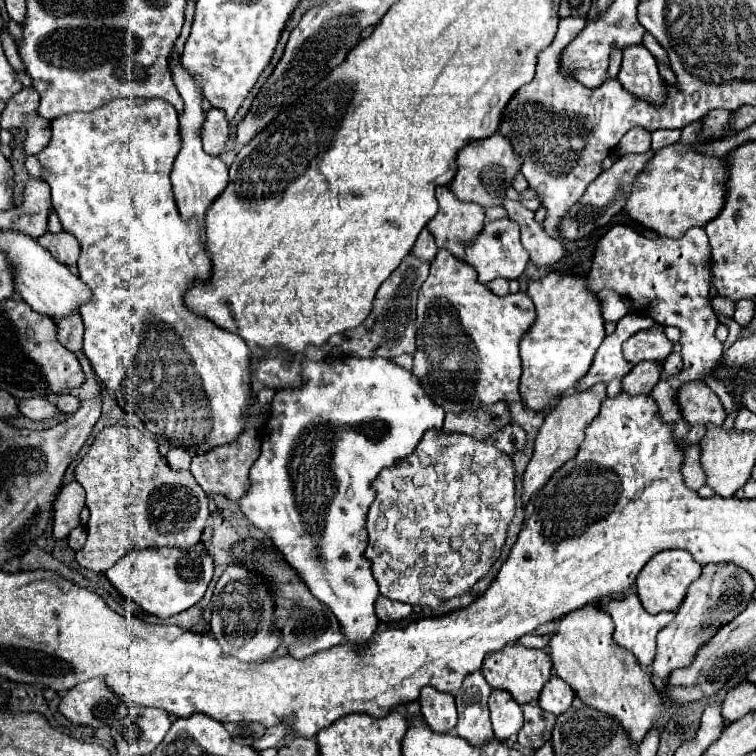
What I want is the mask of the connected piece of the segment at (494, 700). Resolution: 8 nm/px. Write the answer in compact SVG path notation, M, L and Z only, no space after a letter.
M493 690L489 696L489 712L495 736L499 740L507 740L523 726L521 706L513 700L513 696L509 696L509 692Z

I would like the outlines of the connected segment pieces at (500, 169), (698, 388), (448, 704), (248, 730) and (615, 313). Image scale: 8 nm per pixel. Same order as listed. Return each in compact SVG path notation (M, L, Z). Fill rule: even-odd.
M495 134L487 140L475 140L457 152L457 174L451 180L451 190L459 200L477 202L479 206L499 206L505 196L505 186L511 184L513 176L519 172L521 160L513 154L509 140ZM507 172L507 180L505 180Z
M691 382L679 388L679 406L689 424L723 424L725 410L719 396L705 382Z
M425 686L419 696L421 714L433 732L451 732L457 724L455 698L449 692L439 692L431 686Z
M225 724L225 728L231 738L243 746L253 746L255 740L259 740L259 736L265 732L263 724Z
M601 290L601 292L597 292L597 300L599 300L601 316L605 322L619 322L625 314L631 312L631 302L623 300L615 292Z

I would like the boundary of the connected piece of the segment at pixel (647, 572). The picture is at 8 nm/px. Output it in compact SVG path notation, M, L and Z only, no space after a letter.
M671 550L671 552L659 552L659 556L653 556L645 566L643 572L639 572L635 580L637 596L643 604L643 608L649 614L659 614L665 610L677 610L683 602L683 596L691 582L695 582L701 576L701 566L695 564L693 556L683 550Z

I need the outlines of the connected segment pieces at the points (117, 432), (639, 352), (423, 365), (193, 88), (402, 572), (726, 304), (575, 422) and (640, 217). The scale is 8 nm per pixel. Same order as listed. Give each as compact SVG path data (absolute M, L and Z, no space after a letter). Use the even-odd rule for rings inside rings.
M119 424L103 428L77 464L75 480L85 488L85 506L91 512L87 522L87 542L77 552L77 562L83 568L103 572L133 548L191 548L201 542L201 534L211 514L209 498L189 470L169 468L165 456L161 456L157 450L157 440L141 434L137 428Z
M653 324L649 330L637 332L623 344L623 356L631 364L639 364L643 360L663 360L673 350L673 344L665 338L663 326Z
M439 250L431 262L429 278L419 288L413 374L421 378L425 392L433 402L443 406L445 412L461 412L499 400L521 402L519 340L533 320L535 308L527 294L495 296L485 284L477 282L475 270L465 260L451 256L447 250ZM469 370L475 370L473 378L469 378ZM433 372L453 380L467 376L467 384L461 384L465 390L445 390L441 386L443 380L427 380Z
M173 54L169 58L169 70L175 82L177 92L183 98L183 112L179 114L179 136L181 136L181 150L175 158L173 170L171 170L171 184L173 184L173 194L175 202L179 206L181 216L187 220L189 216L195 216L199 220L199 226L203 228L203 216L209 208L209 204L223 192L227 184L227 166L215 158L209 156L199 140L199 130L203 128L205 120L205 110L201 108L203 102L203 92L199 92L199 84L195 84L195 76L191 72L183 72L183 64L179 64L179 54Z
M427 430L415 452L383 470L371 488L375 488L375 500L367 512L369 546L365 556L371 562L381 596L411 606L439 608L451 598L469 592L499 560L507 528L515 516L515 466L511 456L497 452L489 440Z
M713 296L711 306L721 316L727 316L727 318L733 316L733 300L723 300L723 296Z
M595 384L587 390L575 390L571 394L565 394L557 406L549 410L545 416L545 422L539 430L539 436L535 440L535 452L533 458L525 470L525 480L523 480L523 500L529 502L529 498L551 478L551 474L563 466L569 458L573 458L579 450L579 444L583 442L583 430L585 426L599 414L601 402L605 400L605 388L607 384Z
M701 122L683 128L681 140L673 146L657 150L651 164L647 164L633 182L633 192L625 206L627 214L645 228L659 232L661 236L679 238L693 226L705 226L719 214L723 206L725 162L721 158L707 158L695 152L691 144L701 140L699 128Z

